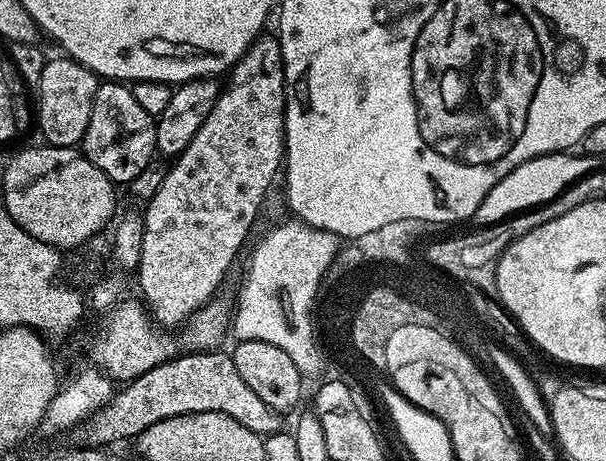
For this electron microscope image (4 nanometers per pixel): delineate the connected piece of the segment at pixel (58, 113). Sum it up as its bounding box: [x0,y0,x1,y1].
[36,56,100,147]

